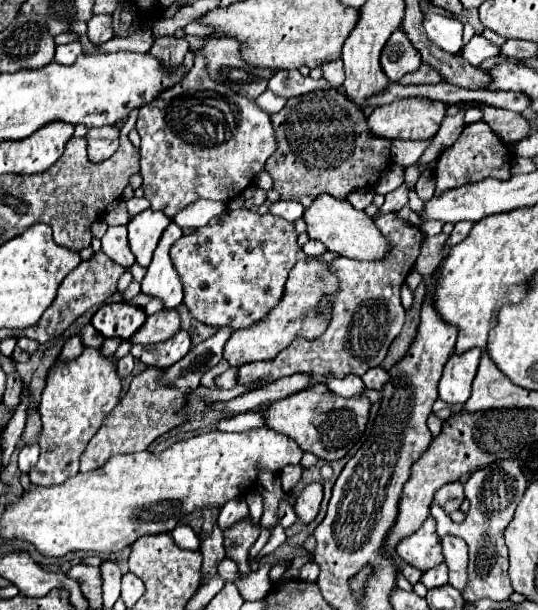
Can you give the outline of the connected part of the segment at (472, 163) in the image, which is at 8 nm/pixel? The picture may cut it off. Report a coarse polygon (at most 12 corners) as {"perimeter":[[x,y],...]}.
{"perimeter":[[486,122],[438,158],[436,194],[508,180],[512,152]]}

